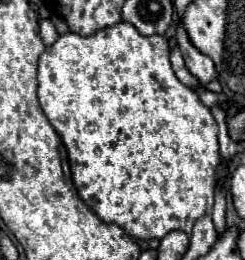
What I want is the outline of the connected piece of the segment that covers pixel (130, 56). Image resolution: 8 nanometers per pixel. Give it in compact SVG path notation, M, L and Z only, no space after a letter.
M121 21L113 27L101 29L99 33L93 33L89 37L77 35L77 33L65 33L61 35L51 47L47 47L41 57L39 57L39 103L43 113L47 115L49 123L55 127L55 131L59 133L61 141L67 147L69 153L69 165L71 165L71 173L73 173L73 183L79 191L79 197L105 221L105 223L113 223L119 225L127 235L135 237L135 239L163 239L169 231L185 231L187 235L193 229L193 223L201 217L201 215L209 215L213 209L213 189L217 183L215 177L215 167L219 165L219 143L217 143L217 121L211 115L211 109L207 109L199 95L189 89L187 85L183 85L173 69L171 69L171 61L169 61L169 41L163 35L151 35L151 37L143 37L135 25Z

